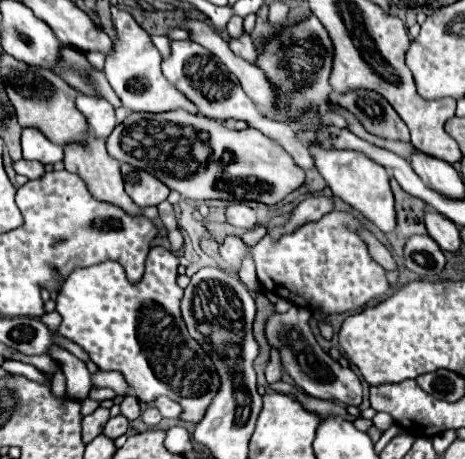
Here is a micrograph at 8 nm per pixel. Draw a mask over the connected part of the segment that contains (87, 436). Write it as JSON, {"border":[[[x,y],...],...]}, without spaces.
{"border":[[[98,407],[92,415],[82,419],[82,441],[90,441],[94,437],[98,437],[106,425],[106,421],[110,419],[110,411],[104,407]]]}

